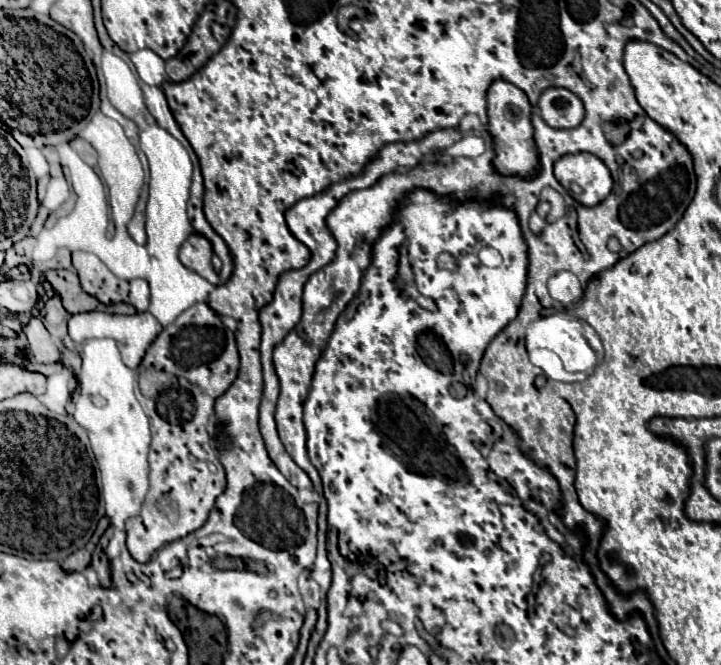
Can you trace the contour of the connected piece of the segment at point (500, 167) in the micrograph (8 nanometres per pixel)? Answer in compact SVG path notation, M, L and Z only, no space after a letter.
M495 81L489 87L487 93L487 129L495 143L495 157L493 167L501 175L515 175L523 179L533 179L539 171L539 151L533 141L533 125L531 125L531 105L527 101L527 95L507 83L507 81Z

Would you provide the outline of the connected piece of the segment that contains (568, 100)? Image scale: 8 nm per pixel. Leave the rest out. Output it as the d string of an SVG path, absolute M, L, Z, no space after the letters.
M561 87L545 89L539 97L537 107L543 121L555 129L577 127L585 117L581 99L569 89L561 89Z

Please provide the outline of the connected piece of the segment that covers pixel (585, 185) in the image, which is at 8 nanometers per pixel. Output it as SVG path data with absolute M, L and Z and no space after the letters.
M591 153L563 155L557 161L557 181L581 205L599 205L613 187L607 165Z

